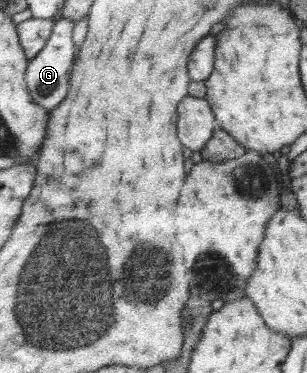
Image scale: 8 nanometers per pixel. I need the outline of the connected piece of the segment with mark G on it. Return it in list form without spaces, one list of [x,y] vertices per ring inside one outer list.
[[[59,18],[44,49],[37,54],[36,58],[30,60],[28,65],[26,76],[28,77],[29,90],[33,93],[33,100],[37,101],[37,104],[43,106],[45,110],[49,110],[49,113],[60,106],[61,102],[65,102],[69,91],[73,87],[72,71],[75,65],[72,61],[73,57],[75,57],[73,25],[74,23],[70,19]]]

